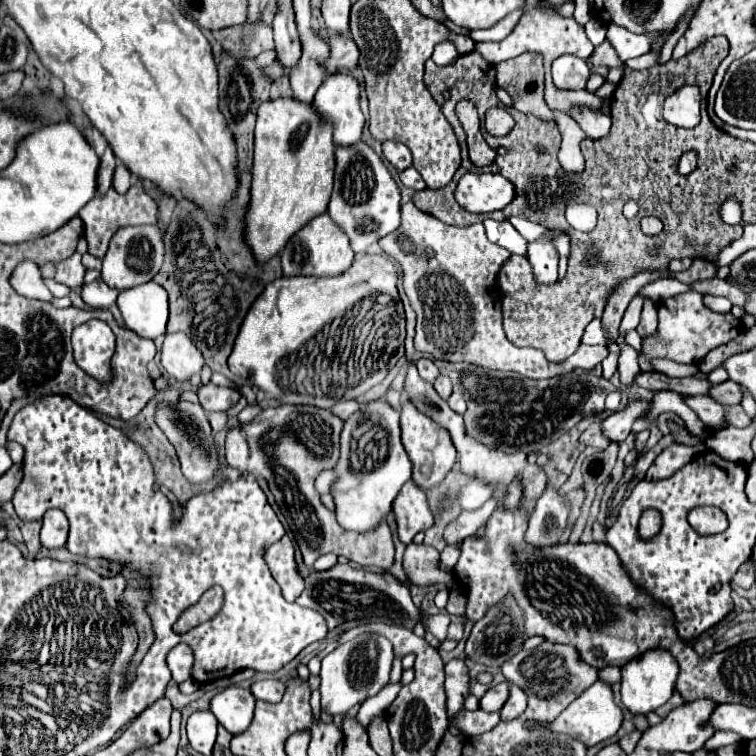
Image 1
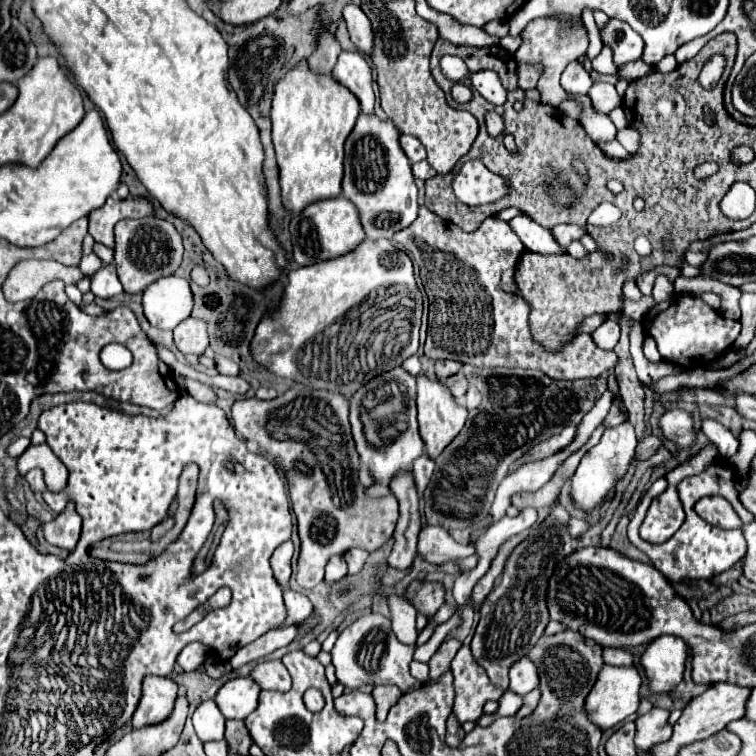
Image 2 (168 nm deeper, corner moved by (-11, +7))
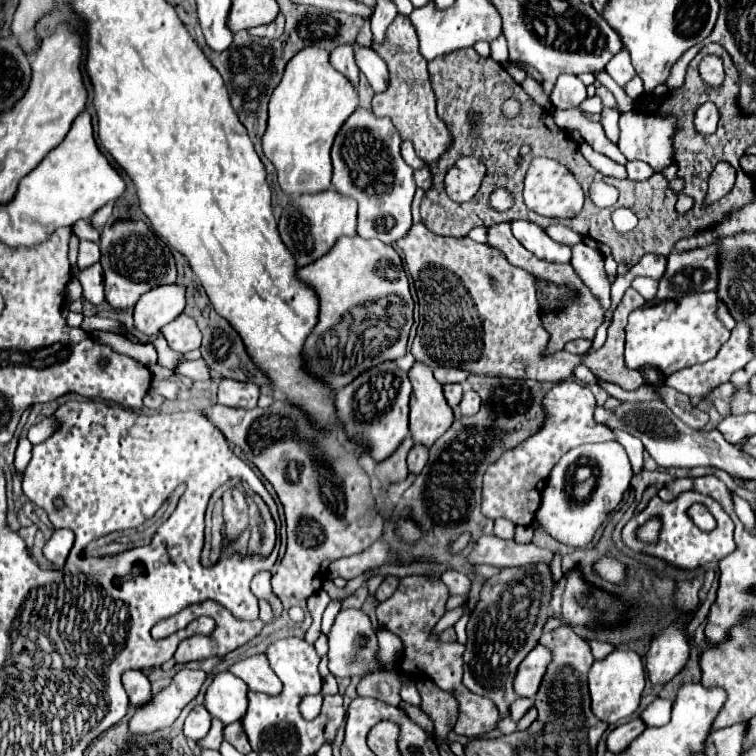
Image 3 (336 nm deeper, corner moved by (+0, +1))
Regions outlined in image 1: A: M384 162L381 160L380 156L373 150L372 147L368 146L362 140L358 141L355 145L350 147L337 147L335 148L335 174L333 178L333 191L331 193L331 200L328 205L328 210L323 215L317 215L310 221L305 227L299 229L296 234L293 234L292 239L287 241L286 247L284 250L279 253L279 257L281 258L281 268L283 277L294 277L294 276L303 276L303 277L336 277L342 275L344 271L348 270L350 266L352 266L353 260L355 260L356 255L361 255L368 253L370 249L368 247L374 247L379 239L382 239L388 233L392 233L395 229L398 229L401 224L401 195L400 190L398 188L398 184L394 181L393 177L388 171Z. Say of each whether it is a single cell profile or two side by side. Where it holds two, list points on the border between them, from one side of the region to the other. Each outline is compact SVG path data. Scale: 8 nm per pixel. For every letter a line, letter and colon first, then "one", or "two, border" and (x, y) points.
A: two, border (327, 212), (330, 219), (346, 235), (348, 244), (355, 255)

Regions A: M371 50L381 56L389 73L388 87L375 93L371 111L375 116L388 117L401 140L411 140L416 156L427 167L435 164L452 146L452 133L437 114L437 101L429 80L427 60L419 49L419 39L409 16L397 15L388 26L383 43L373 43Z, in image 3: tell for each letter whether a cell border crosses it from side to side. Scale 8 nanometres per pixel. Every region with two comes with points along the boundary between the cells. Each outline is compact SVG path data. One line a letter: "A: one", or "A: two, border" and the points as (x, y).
A: one

